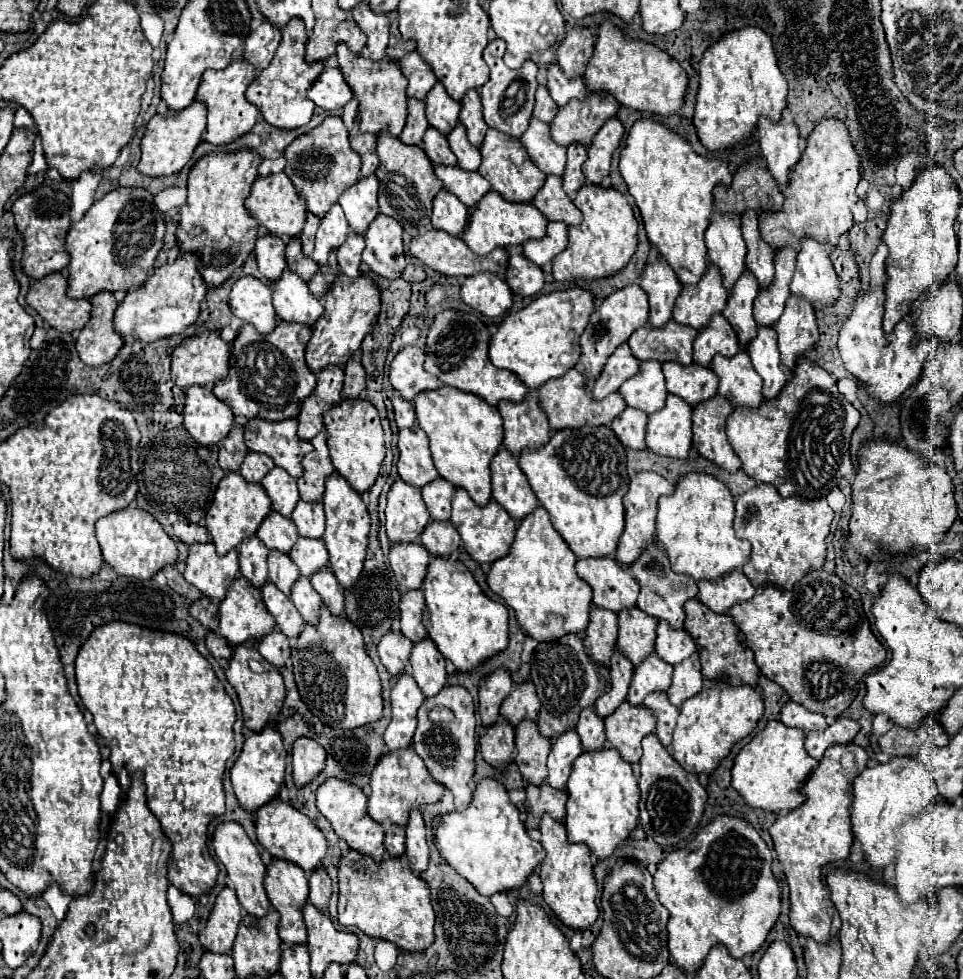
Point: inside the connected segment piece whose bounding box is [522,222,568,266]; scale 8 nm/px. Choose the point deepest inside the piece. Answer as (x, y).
(541, 251)

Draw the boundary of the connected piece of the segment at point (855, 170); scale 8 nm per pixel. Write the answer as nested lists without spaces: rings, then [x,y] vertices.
[[[840,118],[818,120],[814,132],[806,140],[798,164],[790,170],[788,186],[782,192],[786,198],[784,206],[776,212],[762,210],[758,216],[762,238],[774,248],[780,248],[782,244],[794,244],[794,248],[800,248],[798,244],[804,234],[836,244],[854,224],[852,206],[860,202],[860,196],[856,194],[860,178],[860,154],[852,144],[846,124]]]

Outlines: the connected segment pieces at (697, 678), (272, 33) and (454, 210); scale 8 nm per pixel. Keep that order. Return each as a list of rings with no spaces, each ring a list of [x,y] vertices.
[[[698,652],[680,664],[674,666],[672,684],[668,688],[668,698],[674,706],[680,706],[686,698],[698,694],[702,690],[702,672],[700,672],[700,656]]]
[[[266,20],[250,34],[250,42],[246,42],[244,48],[244,58],[250,64],[254,64],[258,70],[264,70],[270,64],[280,44],[280,38],[282,38],[282,30],[274,30],[272,24],[268,24]]]
[[[440,190],[434,198],[434,210],[432,210],[432,226],[436,230],[450,232],[452,236],[458,236],[466,222],[468,222],[468,208],[458,200],[456,194],[448,190]]]

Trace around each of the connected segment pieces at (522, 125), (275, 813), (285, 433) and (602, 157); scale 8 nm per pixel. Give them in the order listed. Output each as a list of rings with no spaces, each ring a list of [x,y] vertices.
[[[494,38],[488,44],[488,48],[484,50],[484,62],[490,68],[490,80],[480,88],[480,98],[482,98],[482,106],[484,106],[484,120],[490,128],[496,128],[508,136],[520,138],[526,132],[528,120],[530,120],[532,110],[534,110],[534,92],[538,86],[538,80],[536,80],[538,66],[532,60],[528,60],[522,68],[510,70],[502,62],[504,52],[506,52],[506,42],[502,38]]]
[[[278,796],[272,798],[266,806],[258,808],[258,812],[256,812],[256,836],[258,836],[258,842],[274,858],[286,858],[304,870],[318,868],[324,854],[326,854],[326,838],[324,838],[322,830],[306,814],[298,812],[290,802],[284,802]]]
[[[250,418],[244,426],[244,444],[252,452],[268,454],[276,466],[284,468],[290,476],[302,476],[302,458],[312,452],[312,444],[308,440],[298,438],[296,434],[298,420],[288,418],[280,422],[270,422],[262,418]]]
[[[616,116],[608,118],[604,126],[598,130],[598,134],[592,138],[592,144],[588,146],[588,158],[584,162],[584,176],[592,184],[600,184],[604,176],[610,172],[610,162],[614,150],[620,146],[624,128]]]

